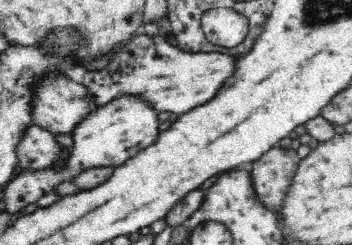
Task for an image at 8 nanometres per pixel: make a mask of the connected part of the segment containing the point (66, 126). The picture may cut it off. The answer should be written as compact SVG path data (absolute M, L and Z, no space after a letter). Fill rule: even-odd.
M51 77L43 81L37 88L34 101L34 124L49 130L54 135L70 135L77 130L81 122L92 114L98 106L94 103L93 94L88 87L64 77Z

